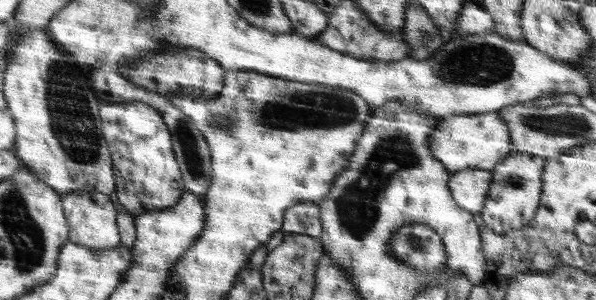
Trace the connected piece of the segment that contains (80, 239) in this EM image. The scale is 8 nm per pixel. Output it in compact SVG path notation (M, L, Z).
M83 189L67 193L62 199L69 220L69 241L90 249L112 249L121 243L120 227L117 225L116 207L106 193L96 189Z

